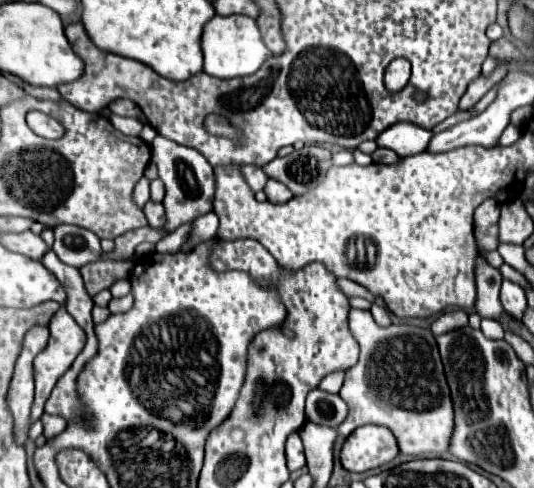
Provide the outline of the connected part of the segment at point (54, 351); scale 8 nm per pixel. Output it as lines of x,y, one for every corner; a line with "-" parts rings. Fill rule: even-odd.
61,307
55,317
49,323
49,345
45,347
45,351
41,351
35,357
35,403
33,403
33,411
31,411
31,421
37,421
43,415
43,405
53,389
53,385
57,383
57,379
71,367
71,363
75,361
77,353
81,353
81,349
85,347
85,331
75,323
75,319
67,313
65,307

